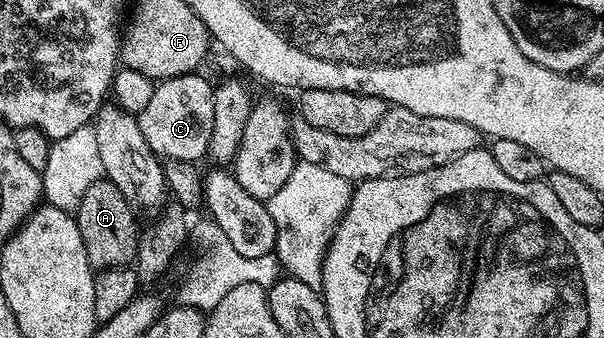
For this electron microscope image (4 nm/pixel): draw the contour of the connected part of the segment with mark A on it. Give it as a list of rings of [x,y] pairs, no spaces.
[[[99,180],[85,191],[74,219],[79,225],[81,239],[85,243],[85,255],[92,270],[122,269],[136,260],[141,225],[135,222],[135,213],[136,210],[125,199],[125,195],[117,191],[112,181]]]

